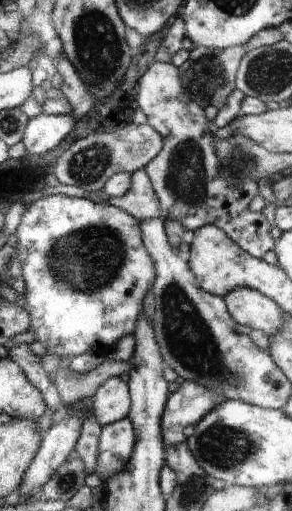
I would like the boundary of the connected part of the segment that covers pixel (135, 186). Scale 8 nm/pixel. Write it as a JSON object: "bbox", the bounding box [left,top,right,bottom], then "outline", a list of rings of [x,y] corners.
{"bbox":[108,168,161,221],"outline":[[[145,168],[131,175],[130,189],[119,198],[108,199],[110,205],[127,211],[136,221],[161,219],[160,202]]]}

